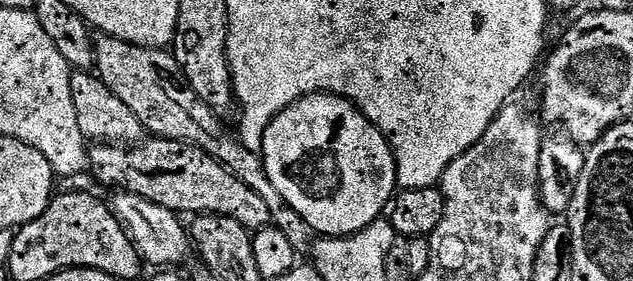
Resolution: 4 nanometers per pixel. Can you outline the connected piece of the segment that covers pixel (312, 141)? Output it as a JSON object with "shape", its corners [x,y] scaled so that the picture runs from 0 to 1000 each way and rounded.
{"shape":[[[491,327],[490,338],[476,342],[463,370],[455,374],[447,391],[439,395],[420,452],[411,456],[411,470],[404,470],[404,484],[398,491],[398,456],[395,441],[395,406],[381,402],[376,470],[379,473],[378,502],[384,523],[392,527],[398,541],[414,544],[414,598],[420,609],[420,641],[430,665],[439,680],[439,698],[445,712],[452,712],[457,698],[471,698],[460,719],[458,740],[491,811],[504,843],[551,843],[553,836],[570,829],[583,815],[592,794],[597,772],[605,765],[605,740],[610,712],[618,694],[618,673],[610,673],[610,637],[622,626],[622,569],[618,555],[616,520],[610,505],[608,484],[603,480],[600,459],[581,423],[555,356],[548,356],[542,342],[526,338],[520,327]]]}

